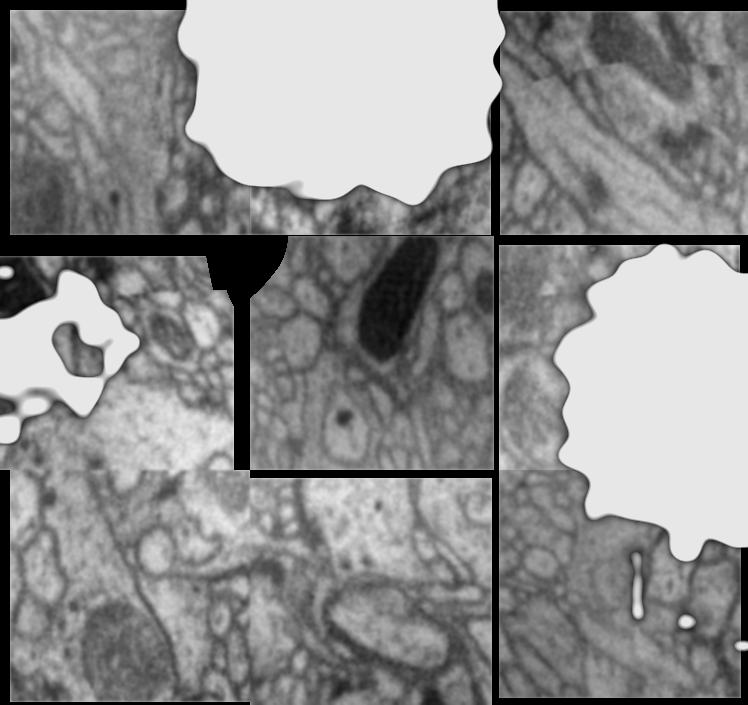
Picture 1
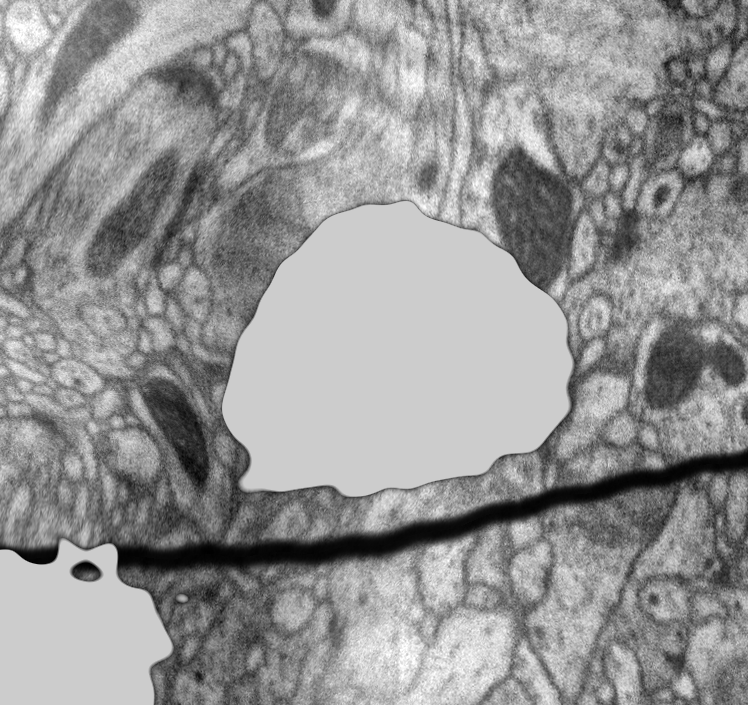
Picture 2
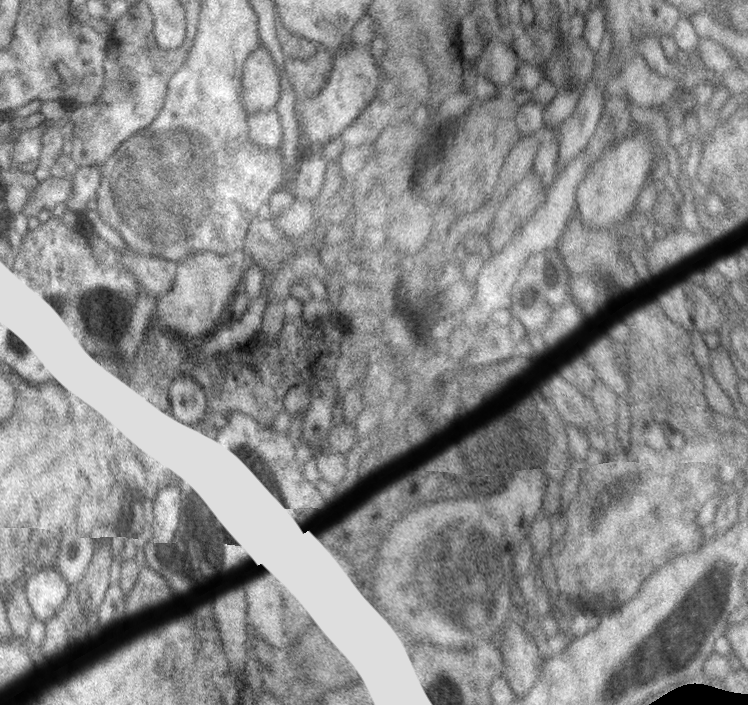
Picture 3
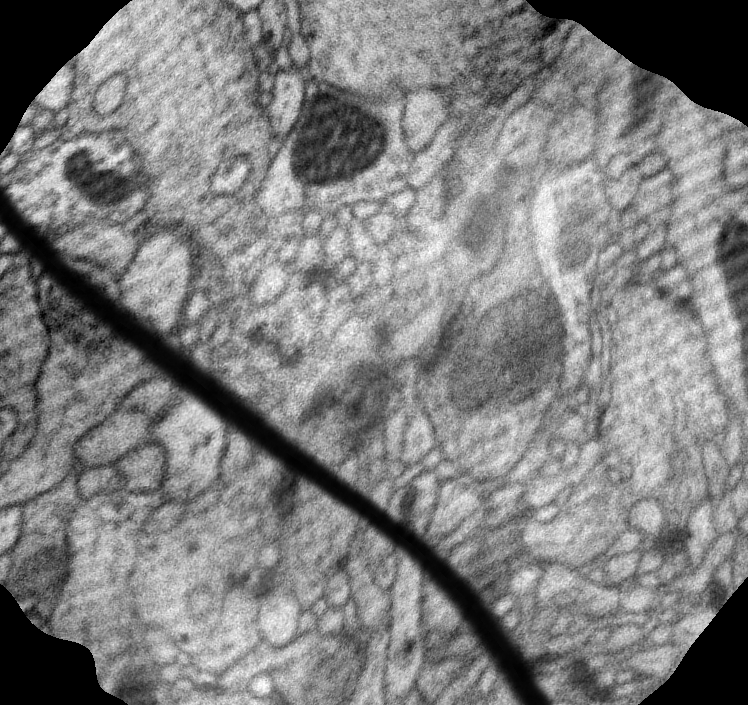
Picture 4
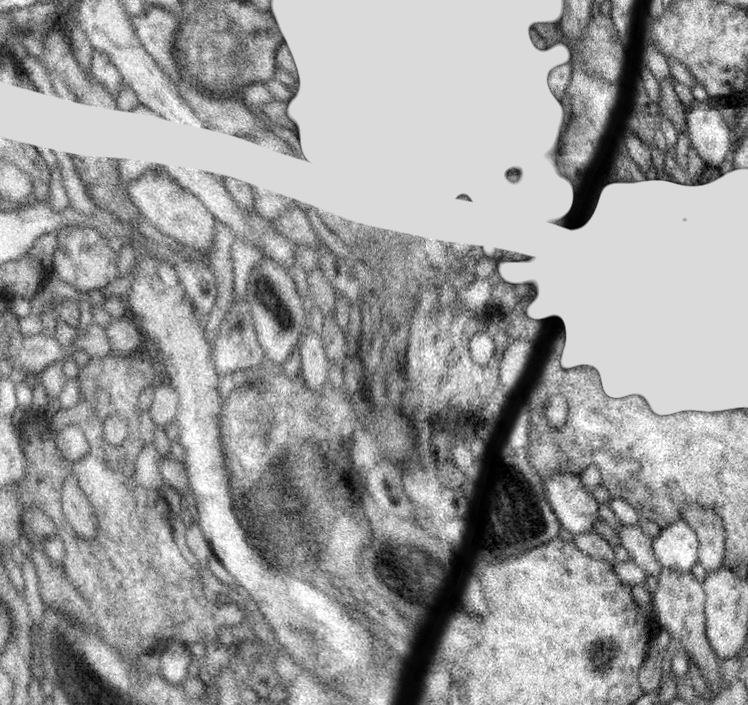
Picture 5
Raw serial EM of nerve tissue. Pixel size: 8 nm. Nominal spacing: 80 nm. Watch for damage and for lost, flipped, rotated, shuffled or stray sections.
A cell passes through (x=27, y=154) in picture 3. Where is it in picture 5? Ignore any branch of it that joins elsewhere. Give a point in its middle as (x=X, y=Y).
(x=708, y=130)

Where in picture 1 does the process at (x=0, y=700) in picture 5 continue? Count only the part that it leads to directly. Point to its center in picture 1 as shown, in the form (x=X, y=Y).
(x=530, y=183)

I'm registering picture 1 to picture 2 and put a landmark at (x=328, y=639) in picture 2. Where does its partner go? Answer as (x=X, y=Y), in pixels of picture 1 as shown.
(x=570, y=537)

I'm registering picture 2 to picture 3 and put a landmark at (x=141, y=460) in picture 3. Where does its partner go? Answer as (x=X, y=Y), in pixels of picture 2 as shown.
(x=609, y=280)

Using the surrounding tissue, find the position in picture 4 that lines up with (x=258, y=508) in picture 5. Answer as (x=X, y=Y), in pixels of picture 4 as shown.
(x=533, y=370)

